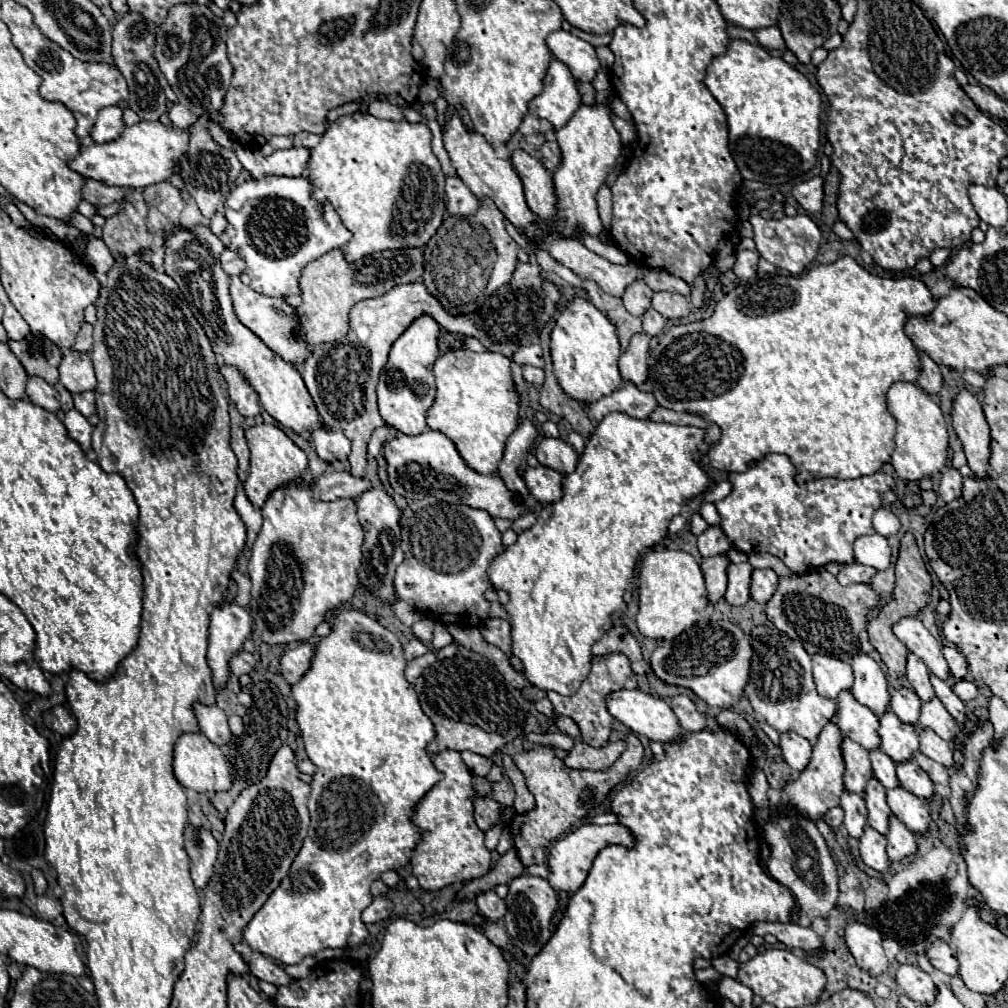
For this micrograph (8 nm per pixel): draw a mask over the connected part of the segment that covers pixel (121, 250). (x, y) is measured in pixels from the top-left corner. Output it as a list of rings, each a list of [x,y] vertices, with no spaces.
[[[139,191],[125,197],[123,209],[103,225],[103,241],[115,257],[147,253],[155,245],[155,235],[147,227],[147,205]]]

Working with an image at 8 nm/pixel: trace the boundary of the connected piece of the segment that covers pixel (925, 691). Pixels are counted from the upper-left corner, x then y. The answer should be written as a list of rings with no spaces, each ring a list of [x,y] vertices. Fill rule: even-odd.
[[[909,653],[909,657],[907,657],[907,679],[913,685],[913,689],[921,701],[931,701],[935,697],[935,691],[929,681],[929,669],[913,653]]]

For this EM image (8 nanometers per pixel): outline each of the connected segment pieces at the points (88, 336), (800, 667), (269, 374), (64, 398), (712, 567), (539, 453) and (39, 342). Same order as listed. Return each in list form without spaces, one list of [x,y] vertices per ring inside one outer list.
[[[83,323],[81,331],[75,339],[73,349],[81,351],[81,353],[91,353],[93,351],[93,325],[91,323]]]
[[[755,627],[751,633],[751,645],[753,663],[745,695],[753,705],[755,713],[779,733],[795,731],[815,745],[821,729],[835,715],[837,705],[817,693],[811,675],[811,657],[807,655],[801,643],[791,641],[787,635],[779,633],[773,627]]]
[[[181,225],[173,227],[173,233],[165,237],[165,273],[175,279],[179,289],[183,291],[191,313],[205,329],[211,347],[217,355],[217,361],[223,365],[235,365],[259,393],[263,409],[281,425],[289,425],[295,433],[311,433],[313,429],[321,427],[319,413],[303,377],[299,371],[283,361],[277,353],[273,353],[251,329],[247,329],[235,315],[231,293],[229,293],[229,275],[221,269],[219,255],[223,253],[225,245],[221,239],[211,233],[205,225],[193,225],[185,229]]]
[[[57,383],[55,389],[59,391],[59,401],[61,401],[61,409],[63,409],[63,413],[71,411],[71,409],[73,409],[73,397],[71,397],[71,393],[69,393],[61,383]]]
[[[731,547],[723,555],[713,555],[713,557],[703,559],[701,569],[703,569],[703,575],[705,575],[705,585],[707,585],[711,603],[717,603],[725,595],[725,589],[727,589],[727,567],[731,563],[741,563],[745,559],[747,559],[747,555],[743,555],[735,547]]]
[[[541,439],[537,445],[535,445],[535,457],[541,465],[549,467],[549,469],[555,469],[563,475],[569,475],[571,471],[575,471],[577,467],[577,453],[561,439]]]
[[[29,337],[23,341],[9,341],[9,349],[15,353],[29,375],[43,377],[49,385],[57,383],[57,367],[63,355],[55,343],[45,337]]]

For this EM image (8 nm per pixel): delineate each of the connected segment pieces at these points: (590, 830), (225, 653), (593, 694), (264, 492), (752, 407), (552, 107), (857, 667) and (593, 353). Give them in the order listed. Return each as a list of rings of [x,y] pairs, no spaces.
[[[613,823],[613,825],[581,825],[579,829],[571,831],[569,835],[565,835],[563,839],[559,839],[553,849],[551,849],[551,855],[549,855],[549,883],[553,885],[553,889],[557,891],[577,891],[589,869],[591,869],[591,863],[593,859],[597,857],[597,853],[607,847],[607,845],[623,845],[627,849],[631,849],[635,845],[635,837],[631,835],[631,831],[627,827],[623,827],[621,823]]]
[[[223,603],[211,613],[211,623],[209,623],[209,651],[207,651],[207,663],[213,673],[213,685],[217,691],[223,691],[229,681],[229,659],[231,655],[239,653],[243,649],[243,643],[251,635],[251,625],[253,619],[251,615],[239,607],[237,603]]]
[[[607,653],[601,657],[593,657],[593,669],[589,677],[583,681],[579,691],[571,697],[563,697],[559,693],[549,695],[549,701],[553,703],[553,715],[555,717],[571,717],[579,729],[581,729],[581,739],[591,745],[591,747],[603,747],[609,741],[609,735],[613,731],[615,719],[605,707],[605,697],[613,691],[619,689],[635,689],[637,687],[637,677],[631,669],[629,659],[623,653]]]
[[[259,423],[247,429],[247,443],[251,449],[251,459],[249,459],[249,473],[247,479],[243,483],[245,493],[249,497],[249,501],[257,507],[263,507],[265,499],[269,497],[269,493],[277,487],[283,487],[289,481],[299,481],[301,473],[307,469],[307,457],[305,453],[285,435],[283,429],[279,429],[277,425],[267,425],[267,423]]]
[[[843,257],[829,265],[815,265],[807,269],[801,275],[769,275],[751,279],[747,285],[739,285],[733,291],[729,291],[721,301],[717,301],[713,315],[687,323],[687,325],[673,325],[669,331],[661,333],[657,337],[657,347],[651,349],[649,355],[649,383],[653,385],[653,395],[659,401],[661,407],[673,409],[673,411],[685,411],[703,415],[709,421],[715,421],[721,427],[721,443],[709,449],[709,461],[715,469],[725,469],[731,473],[745,471],[751,463],[763,459],[763,455],[769,453],[785,453],[791,457],[799,471],[799,481],[809,481],[817,477],[837,477],[837,479],[857,479],[863,475],[877,473],[885,463],[891,459],[891,451],[895,449],[895,419],[887,409],[885,395],[889,387],[897,381],[903,383],[915,383],[919,377],[919,351],[911,343],[911,339],[903,333],[903,327],[907,319],[911,317],[927,317],[935,309],[937,299],[927,289],[927,285],[913,277],[901,277],[901,279],[883,279],[877,275],[871,275],[861,265],[857,265],[855,259]]]
[[[551,59],[545,89],[529,103],[529,113],[547,119],[555,129],[561,129],[581,103],[577,79],[571,75],[569,67],[559,59]]]
[[[857,655],[853,659],[853,675],[855,685],[851,689],[853,697],[869,707],[877,717],[881,717],[889,709],[891,695],[887,691],[887,679],[881,667],[869,655]]]
[[[575,297],[573,303],[557,317],[551,333],[551,359],[553,373],[571,399],[579,403],[595,403],[601,397],[617,391],[623,385],[617,361],[619,361],[619,337],[613,321],[603,315],[591,301]]]

